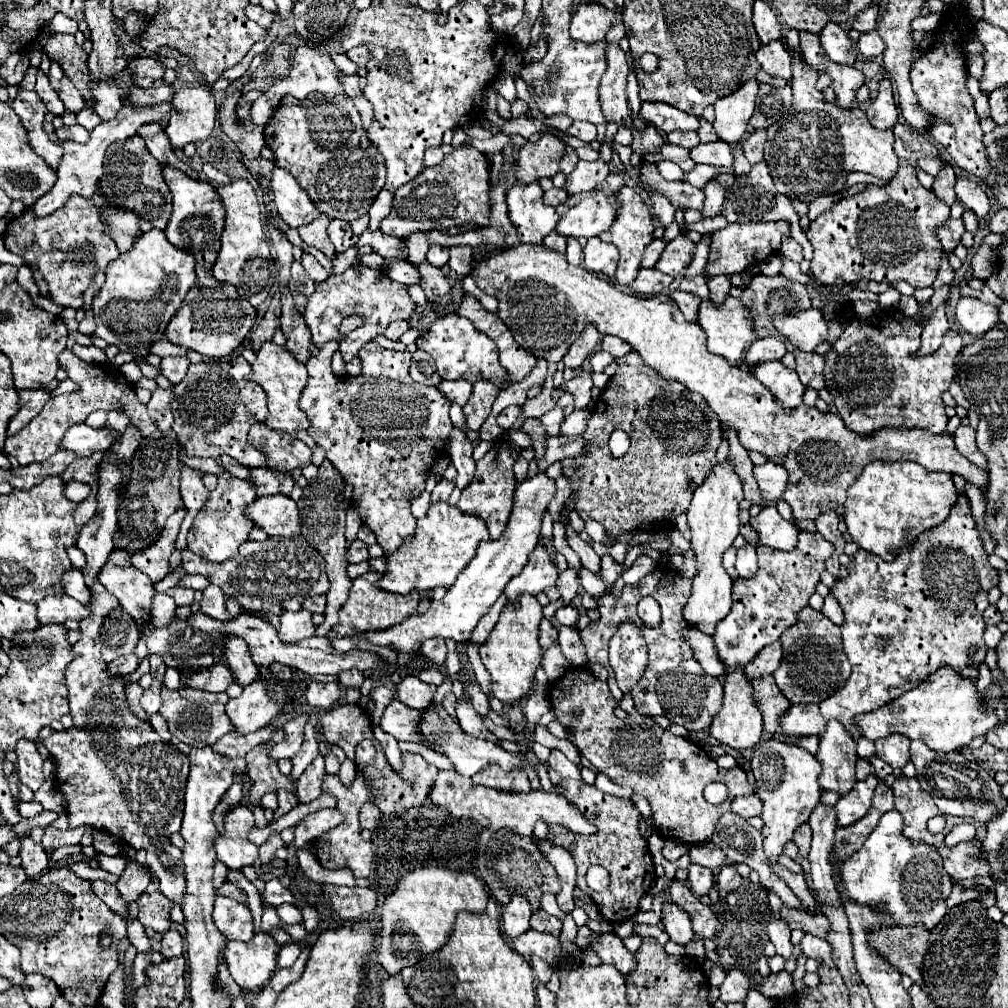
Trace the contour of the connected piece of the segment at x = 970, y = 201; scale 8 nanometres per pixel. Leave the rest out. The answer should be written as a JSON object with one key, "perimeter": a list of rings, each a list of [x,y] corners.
{"perimeter":[[[957,179],[955,193],[957,193],[959,203],[965,209],[971,209],[979,219],[985,219],[991,205],[989,205],[987,191],[985,191],[985,187],[981,183],[971,181],[971,179],[969,181],[967,179]]]}

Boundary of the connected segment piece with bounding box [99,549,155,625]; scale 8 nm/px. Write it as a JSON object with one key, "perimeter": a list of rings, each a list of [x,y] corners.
{"perimeter":[[[115,549],[103,569],[99,571],[99,581],[109,593],[113,593],[119,605],[139,623],[145,623],[143,611],[151,611],[151,601],[155,595],[153,581],[147,579],[139,569],[131,565],[131,555],[123,549]]]}

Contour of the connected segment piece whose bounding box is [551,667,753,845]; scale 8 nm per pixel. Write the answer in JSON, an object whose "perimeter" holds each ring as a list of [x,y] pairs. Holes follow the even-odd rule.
{"perimeter":[[[569,669],[551,685],[551,707],[559,711],[557,721],[571,731],[571,741],[575,737],[575,745],[583,757],[615,785],[629,787],[649,801],[655,815],[655,829],[665,839],[679,839],[689,845],[709,841],[717,819],[731,811],[733,799],[753,793],[741,767],[721,769],[701,745],[671,735],[651,717],[637,713],[635,707],[627,711],[627,719],[613,717],[613,707],[619,707],[619,701],[587,669]],[[711,781],[721,781],[729,787],[729,799],[725,803],[709,805],[705,801],[703,789]]]}

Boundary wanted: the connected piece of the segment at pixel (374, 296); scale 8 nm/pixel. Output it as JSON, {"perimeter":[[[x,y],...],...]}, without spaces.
{"perimeter":[[[353,265],[347,271],[343,271],[341,275],[331,275],[329,279],[315,283],[315,293],[307,297],[303,317],[305,317],[305,323],[309,325],[311,333],[313,333],[313,343],[317,347],[321,347],[323,343],[327,343],[331,339],[341,337],[339,335],[339,323],[345,315],[361,313],[363,317],[367,317],[367,323],[361,329],[355,329],[353,333],[345,335],[343,361],[349,363],[363,343],[385,333],[387,323],[391,323],[395,319],[411,317],[415,313],[415,309],[417,309],[417,305],[409,297],[407,287],[389,279],[383,269],[369,269],[365,265]]]}

